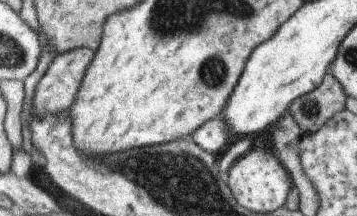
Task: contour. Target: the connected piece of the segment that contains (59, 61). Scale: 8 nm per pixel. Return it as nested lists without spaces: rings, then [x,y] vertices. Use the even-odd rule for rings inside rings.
[[[79,48],[67,50],[67,53],[58,53],[36,85],[31,113],[33,111],[37,112],[39,116],[68,113],[78,98],[87,70],[90,69],[90,65],[94,62],[95,56],[95,50],[90,50],[89,48]]]

